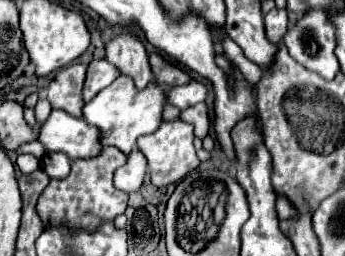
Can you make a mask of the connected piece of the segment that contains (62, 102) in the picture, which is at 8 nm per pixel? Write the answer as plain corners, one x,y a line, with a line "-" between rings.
79,63
73,67
61,69
55,79
49,83
49,103
53,109
63,109
73,117
81,117
83,109
83,99
81,99
81,89
85,81
85,71
87,65

